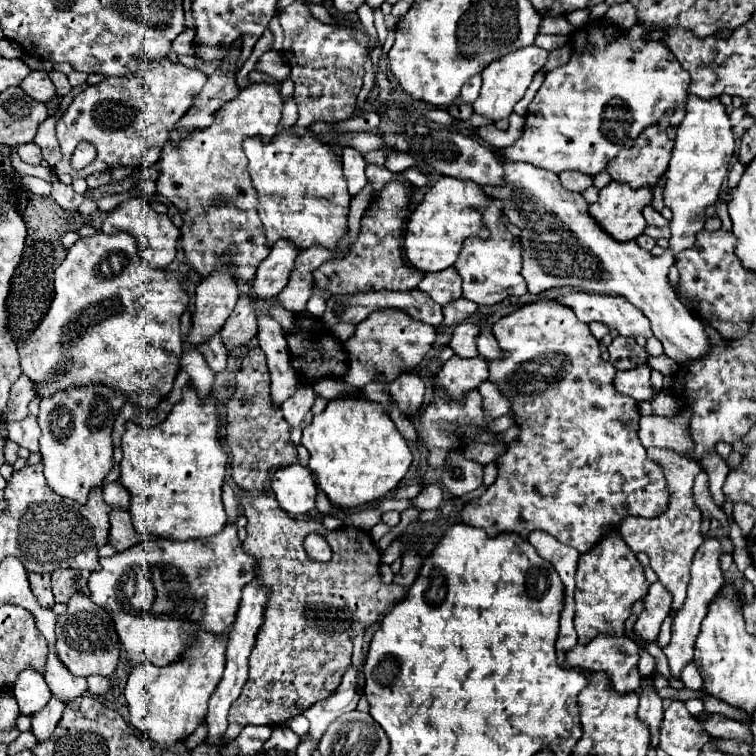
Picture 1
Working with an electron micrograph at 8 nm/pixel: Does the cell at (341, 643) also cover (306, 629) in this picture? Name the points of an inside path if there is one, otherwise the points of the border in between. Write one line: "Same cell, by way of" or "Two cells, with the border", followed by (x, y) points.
Same cell, by way of (324, 636)

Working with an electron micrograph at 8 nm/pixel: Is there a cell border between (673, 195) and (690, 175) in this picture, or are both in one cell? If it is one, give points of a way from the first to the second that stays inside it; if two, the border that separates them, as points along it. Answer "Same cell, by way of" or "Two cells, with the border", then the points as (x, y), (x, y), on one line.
Same cell, by way of (685, 188)

